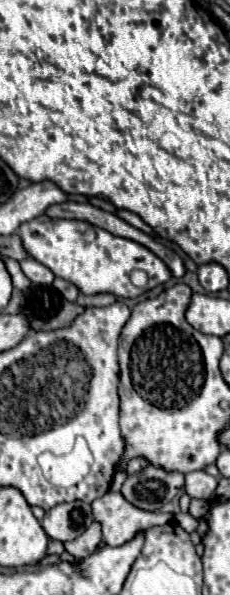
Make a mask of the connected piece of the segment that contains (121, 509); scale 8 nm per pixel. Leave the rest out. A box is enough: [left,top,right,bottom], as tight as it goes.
[91,492,173,546]

